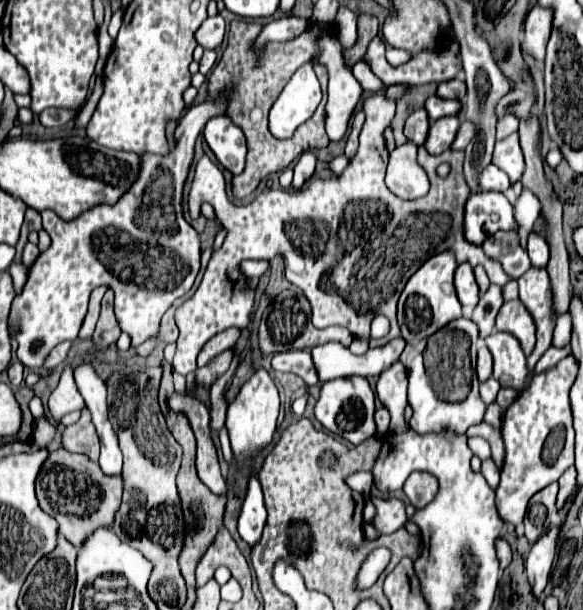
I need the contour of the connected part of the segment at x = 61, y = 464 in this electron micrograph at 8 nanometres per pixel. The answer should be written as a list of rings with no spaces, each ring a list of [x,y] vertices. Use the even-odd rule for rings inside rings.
[[[56,449],[44,461],[40,475],[36,479],[36,497],[40,507],[58,521],[60,535],[72,545],[80,547],[84,539],[98,527],[110,527],[114,515],[120,507],[122,497],[122,477],[108,477],[100,471],[98,463],[90,461],[86,455],[68,453],[66,449]]]

